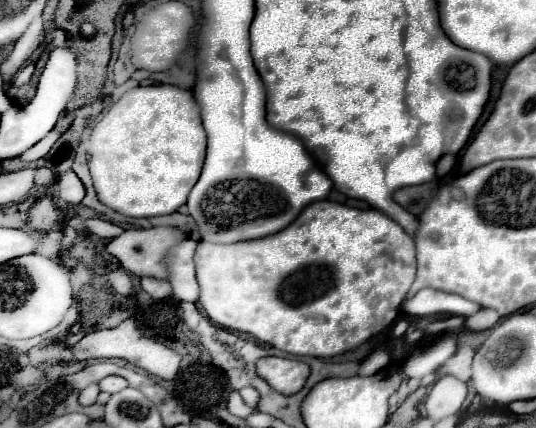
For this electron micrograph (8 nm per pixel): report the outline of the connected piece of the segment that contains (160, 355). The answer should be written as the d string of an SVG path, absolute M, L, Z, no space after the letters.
M128 318L124 320L120 326L116 328L110 328L110 330L96 330L96 332L90 332L86 334L74 348L74 358L76 360L90 360L90 358L122 358L142 370L146 370L148 374L156 376L156 378L162 378L162 380L172 380L178 372L178 366L180 366L180 356L166 348L164 344L156 342L156 340L150 340L146 336L142 336L134 324L134 318Z

